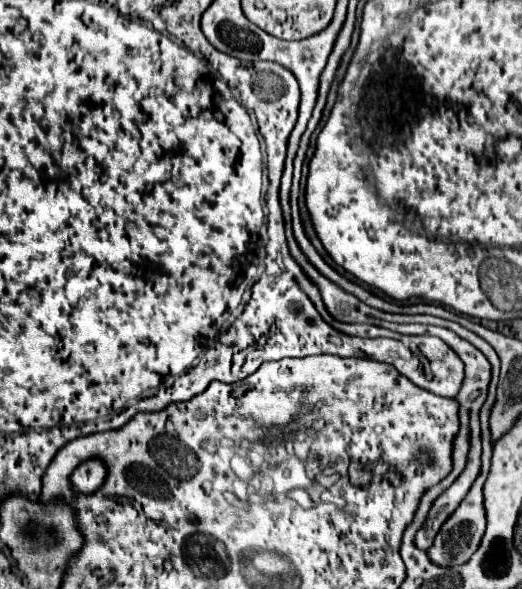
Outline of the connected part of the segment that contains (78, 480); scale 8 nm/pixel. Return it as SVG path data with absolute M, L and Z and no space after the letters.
M87 460L73 470L73 474L69 476L69 482L73 492L93 494L103 484L105 476L107 476L107 470L99 460Z

